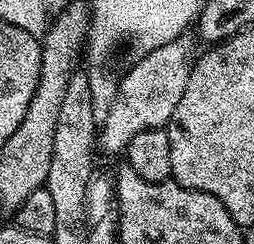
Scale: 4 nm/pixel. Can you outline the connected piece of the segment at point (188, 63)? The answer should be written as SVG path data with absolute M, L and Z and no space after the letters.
M188 36L175 38L136 61L140 62L129 68L124 79L119 79L116 95L98 126L99 149L108 154L127 151L130 140L134 140L138 132L167 127L174 108L178 108L178 100L182 100L182 92L186 92L186 80L190 80L194 65L192 42Z

